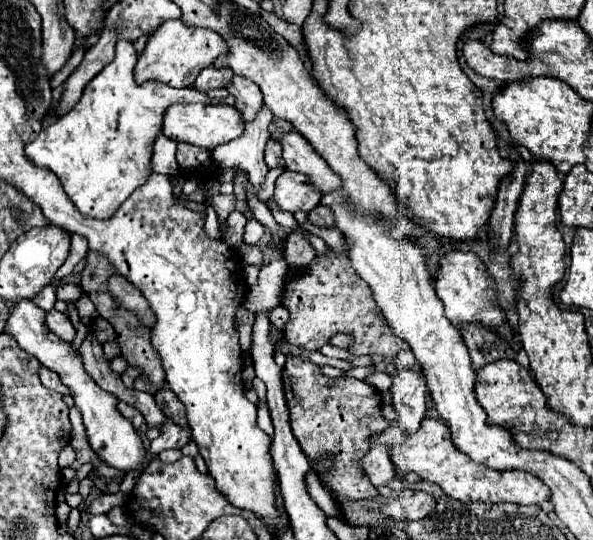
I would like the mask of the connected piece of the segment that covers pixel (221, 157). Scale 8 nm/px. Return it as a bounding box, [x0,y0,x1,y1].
[213,104,273,194]

